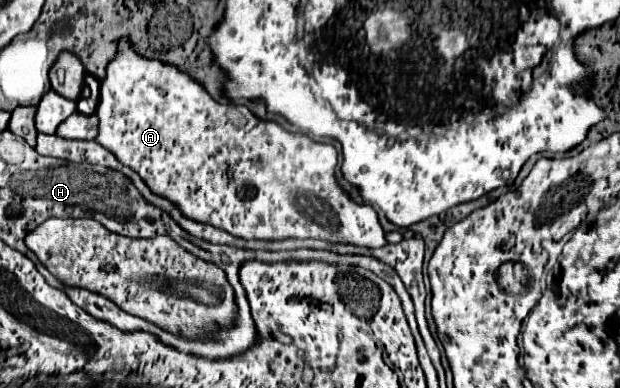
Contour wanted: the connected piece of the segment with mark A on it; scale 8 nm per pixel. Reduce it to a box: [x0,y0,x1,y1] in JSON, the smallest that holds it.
[95,36,387,248]

